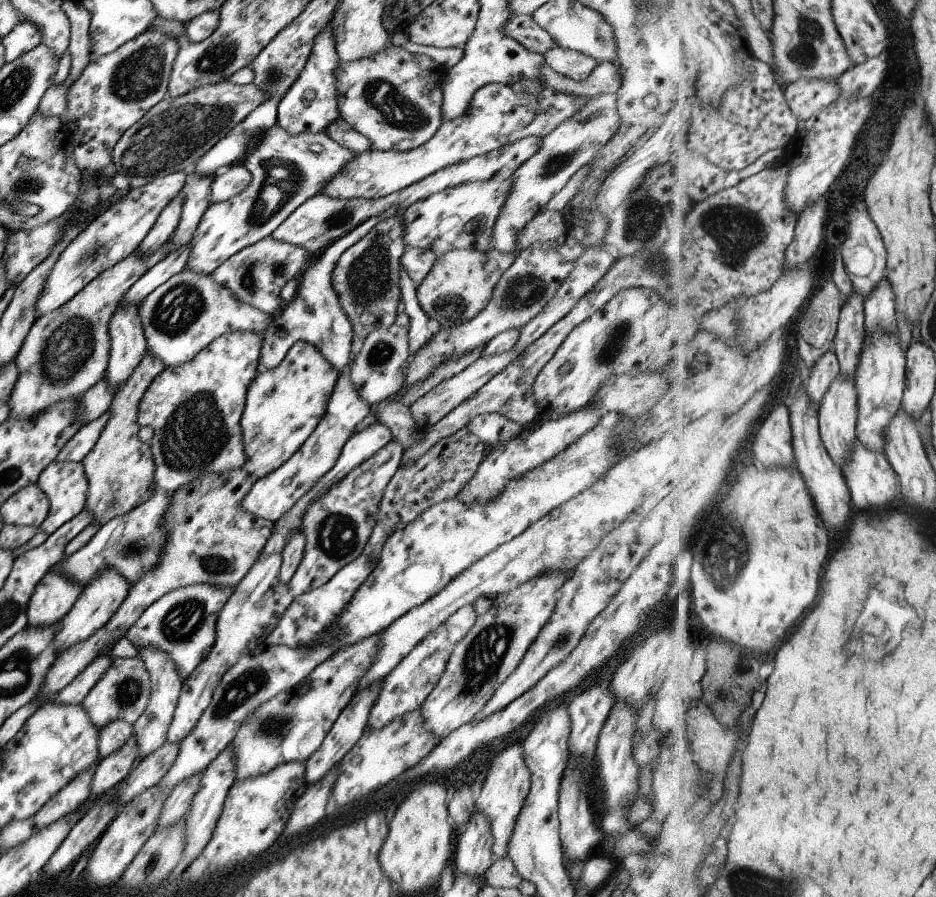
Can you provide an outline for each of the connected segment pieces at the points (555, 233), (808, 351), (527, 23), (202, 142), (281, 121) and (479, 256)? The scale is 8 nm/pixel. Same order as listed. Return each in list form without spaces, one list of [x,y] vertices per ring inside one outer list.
[[[543,209],[523,226],[522,233],[527,236],[528,244],[553,241],[565,235],[565,221],[561,212]]]
[[[833,280],[828,281],[811,298],[807,312],[799,320],[797,326],[799,356],[812,371],[815,364],[827,354],[835,350],[835,336],[839,326],[842,310],[841,292]]]
[[[511,15],[507,20],[505,34],[531,53],[545,55],[547,50],[555,46],[551,36],[533,22],[531,15]]]
[[[223,80],[217,84],[207,84],[195,88],[174,99],[162,99],[158,104],[149,108],[135,124],[131,124],[121,134],[112,149],[110,164],[112,172],[124,176],[129,188],[141,188],[158,177],[168,176],[175,172],[191,173],[195,162],[206,154],[219,140],[222,140],[245,116],[265,101],[263,92],[251,82],[245,85],[235,85]]]
[[[331,26],[315,36],[309,57],[297,80],[289,86],[289,90],[278,100],[276,107],[276,124],[283,128],[289,136],[295,136],[301,132],[324,132],[325,128],[339,120],[339,110],[337,110],[337,80],[335,80],[335,68],[339,66],[339,58],[335,56],[333,48],[333,36],[331,36]]]
[[[517,247],[513,252],[495,249],[485,252],[473,249],[445,251],[445,254],[435,257],[431,270],[416,287],[415,296],[421,310],[443,330],[455,328],[455,324],[465,324],[485,308],[495,283],[517,254]]]

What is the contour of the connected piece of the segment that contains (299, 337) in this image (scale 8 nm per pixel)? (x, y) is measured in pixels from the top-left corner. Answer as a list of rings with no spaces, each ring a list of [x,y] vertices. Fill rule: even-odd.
[[[387,208],[385,212],[361,222],[359,226],[348,231],[345,236],[338,238],[312,258],[310,265],[298,279],[298,287],[293,300],[284,304],[264,328],[261,342],[261,361],[265,363],[265,366],[275,367],[276,363],[283,360],[285,353],[295,342],[303,341],[317,349],[321,358],[327,360],[327,364],[331,364],[331,370],[337,372],[337,376],[341,374],[341,370],[352,360],[350,356],[351,325],[331,288],[331,271],[346,248],[363,238],[371,226],[395,216],[398,211],[398,208]]]

